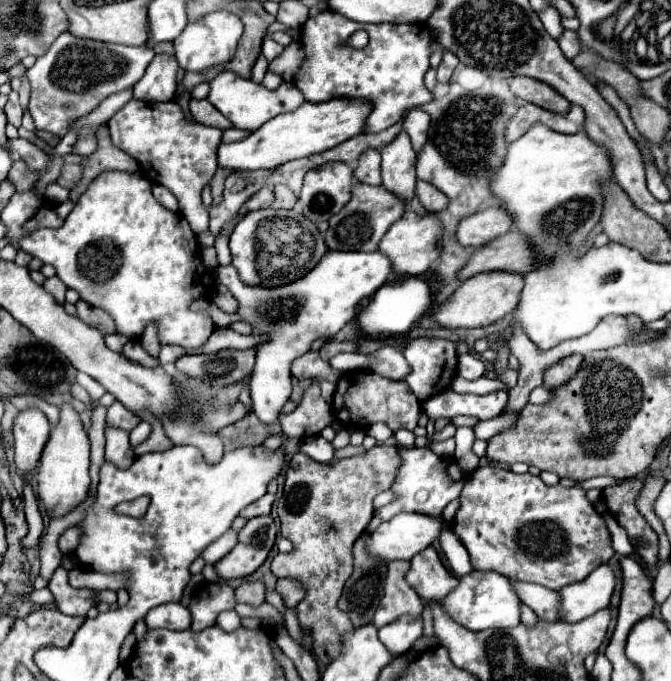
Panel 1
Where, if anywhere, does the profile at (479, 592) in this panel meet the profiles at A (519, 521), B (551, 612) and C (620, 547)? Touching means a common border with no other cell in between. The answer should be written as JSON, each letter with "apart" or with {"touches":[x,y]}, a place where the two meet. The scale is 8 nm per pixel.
{"A":{"touches":[492,570]},"B":{"touches":[514,589]},"C":"apart"}

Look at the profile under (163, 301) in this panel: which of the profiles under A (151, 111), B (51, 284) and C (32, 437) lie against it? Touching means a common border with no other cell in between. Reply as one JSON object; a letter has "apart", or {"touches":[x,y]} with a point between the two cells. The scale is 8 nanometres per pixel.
{"A":{"touches":[146,177]},"B":{"touches":[62,281]},"C":"apart"}

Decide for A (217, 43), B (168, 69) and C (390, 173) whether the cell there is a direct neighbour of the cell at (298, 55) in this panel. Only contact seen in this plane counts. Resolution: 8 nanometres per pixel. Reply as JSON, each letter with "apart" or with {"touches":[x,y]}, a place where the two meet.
{"A":"apart","B":"apart","C":"apart"}

